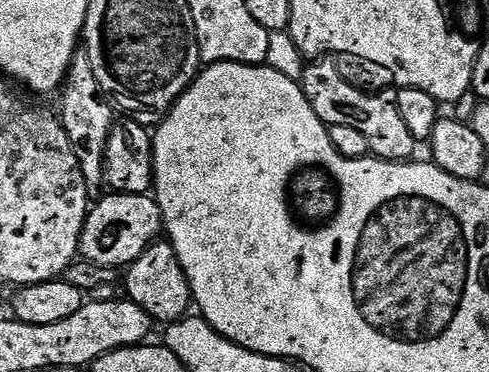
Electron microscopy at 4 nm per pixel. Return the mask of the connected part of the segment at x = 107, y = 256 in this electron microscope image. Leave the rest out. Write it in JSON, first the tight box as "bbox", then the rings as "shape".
{"bbox":[79,193,162,268],"shape":[[[108,193],[100,204],[93,206],[82,229],[79,254],[99,267],[127,268],[147,247],[162,235],[160,206],[151,194],[122,195]]]}

